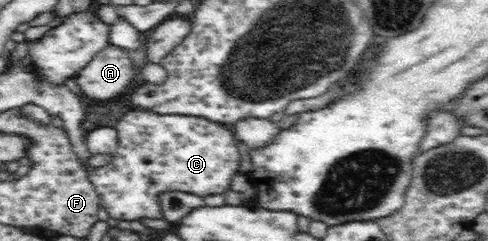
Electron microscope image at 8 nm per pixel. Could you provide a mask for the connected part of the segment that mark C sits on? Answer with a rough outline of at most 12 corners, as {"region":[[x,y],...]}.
{"region":[[130,111],[89,178],[117,221],[164,219],[160,195],[223,196],[227,124]]}

